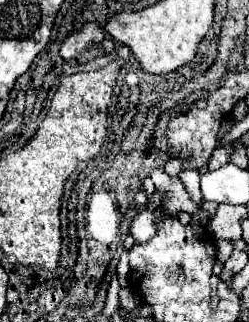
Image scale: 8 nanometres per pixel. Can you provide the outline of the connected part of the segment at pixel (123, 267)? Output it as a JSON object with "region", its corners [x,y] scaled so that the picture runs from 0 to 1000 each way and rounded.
{"region":[[[494,770],[494,780],[486,783],[466,845],[482,888],[490,894],[518,891],[522,885],[518,783],[502,770]]]}

